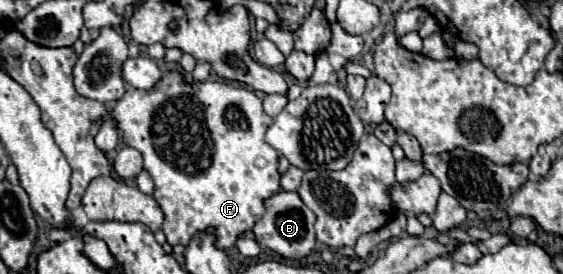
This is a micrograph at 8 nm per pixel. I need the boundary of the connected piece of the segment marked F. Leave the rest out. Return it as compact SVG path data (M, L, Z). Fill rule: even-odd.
M169 70L159 82L157 86L161 88L153 88L153 90L135 90L135 88L129 88L121 100L115 102L113 110L109 112L109 116L117 122L117 128L123 136L123 142L125 146L131 146L135 150L139 150L143 154L143 164L145 164L145 170L149 172L149 176L153 178L155 182L155 192L153 192L153 198L157 200L157 204L161 206L163 214L165 214L165 222L163 222L163 232L167 236L167 242L171 246L187 246L191 236L199 234L199 232L205 232L209 228L215 228L215 246L217 248L231 248L239 236L243 236L245 232L253 230L253 226L259 222L259 216L263 216L263 202L271 196L275 196L275 192L281 190L281 184L279 184L279 154L275 148L271 148L267 142L265 142L265 132L267 128L273 124L273 120L263 112L263 104L261 104L261 98L249 90L249 88L237 88L233 84L227 84L227 82L185 82L183 74L177 72L177 70Z

